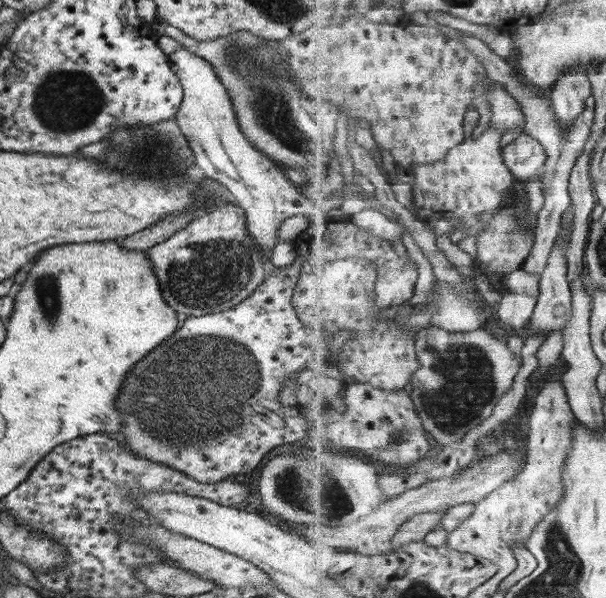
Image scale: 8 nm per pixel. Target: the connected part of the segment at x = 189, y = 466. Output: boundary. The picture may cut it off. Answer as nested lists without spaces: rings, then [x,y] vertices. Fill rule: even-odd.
[[[369,232],[364,243],[369,249],[354,248],[356,252],[350,253],[347,238],[349,237],[345,233],[324,233],[324,236],[301,239],[290,248],[287,265],[281,268],[271,267],[264,280],[243,301],[217,313],[187,316],[169,339],[161,341],[159,347],[154,347],[143,356],[143,365],[139,359],[133,371],[125,377],[115,401],[121,418],[119,432],[124,439],[122,446],[143,459],[180,471],[198,483],[211,484],[226,477],[248,473],[259,465],[261,457],[273,447],[279,447],[283,443],[295,446],[295,443],[302,442],[301,439],[306,437],[312,425],[309,425],[298,406],[288,397],[284,385],[293,378],[305,377],[317,371],[317,365],[321,365],[319,371],[331,371],[339,346],[334,333],[329,332],[329,329],[315,329],[297,319],[291,305],[293,288],[303,261],[312,258],[318,251],[329,252],[330,245],[327,241],[345,241],[345,259],[357,259],[357,263],[377,265],[375,303],[381,309],[393,308],[409,301],[419,279],[417,263],[399,258],[389,242]]]

